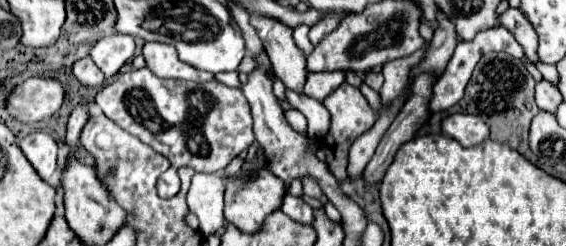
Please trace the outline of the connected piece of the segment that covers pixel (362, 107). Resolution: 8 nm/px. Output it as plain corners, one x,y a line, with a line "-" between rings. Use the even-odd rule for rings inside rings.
347,82
329,94
323,106
331,114
331,126
325,140
339,140
339,180
345,180
349,146
375,124
379,112
373,110
365,96

